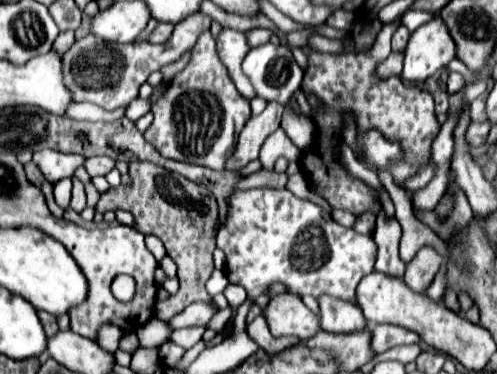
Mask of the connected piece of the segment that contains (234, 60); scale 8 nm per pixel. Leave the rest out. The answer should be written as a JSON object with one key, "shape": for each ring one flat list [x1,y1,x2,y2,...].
{"shape":[[222,29,220,37,218,37,218,55,222,59,222,63,228,67,228,73,236,85,236,89,246,95,246,99,254,99,256,91,252,91,252,85,248,83,248,77,242,73,240,63,246,57,246,53,250,51,248,43,246,43,246,35,234,29]]}

